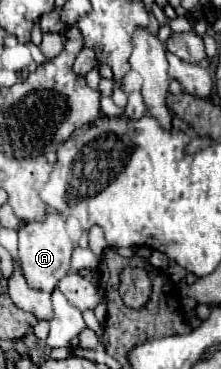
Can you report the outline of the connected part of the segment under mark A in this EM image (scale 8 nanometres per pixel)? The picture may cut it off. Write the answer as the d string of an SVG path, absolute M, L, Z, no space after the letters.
M61 213L47 215L45 221L33 221L19 229L19 259L23 263L23 273L27 285L41 291L53 291L57 281L69 273L69 259L73 251L71 240L77 241L75 247L88 247L89 233L81 229L79 221L74 217L67 217Z

